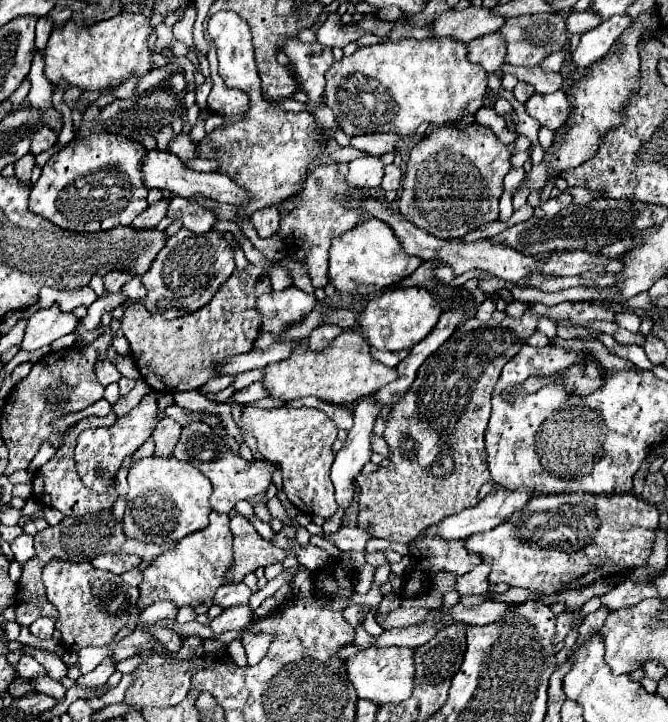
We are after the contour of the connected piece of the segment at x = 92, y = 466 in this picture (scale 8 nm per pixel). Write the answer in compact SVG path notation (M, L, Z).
M148 391L140 405L134 407L128 415L118 417L112 427L90 429L80 433L76 445L76 469L84 481L84 485L92 491L106 491L106 487L115 483L116 471L126 455L134 453L154 431L158 423L158 397L154 391Z

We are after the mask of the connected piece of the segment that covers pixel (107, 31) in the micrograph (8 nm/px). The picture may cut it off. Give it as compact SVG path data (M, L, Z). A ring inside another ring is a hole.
M120 13L112 19L98 21L94 25L78 25L74 19L66 21L52 29L50 39L44 49L46 59L46 77L56 83L66 79L70 85L76 85L86 91L100 91L110 87L112 81L120 83L134 75L144 75L150 71L150 49L148 37L152 33L150 19L138 13Z

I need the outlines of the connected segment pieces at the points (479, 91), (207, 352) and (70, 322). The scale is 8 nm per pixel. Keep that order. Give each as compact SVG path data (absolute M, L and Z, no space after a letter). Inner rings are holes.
M398 39L360 47L354 55L332 63L326 71L324 103L334 111L340 131L348 137L370 133L396 133L406 137L414 133L422 121L446 125L460 121L464 115L474 115L482 107L486 89L488 73L480 65L468 61L464 43L452 39Z
M248 265L244 271L236 269L220 287L220 293L216 293L204 309L198 309L188 317L168 321L148 311L142 301L128 303L122 317L122 331L130 343L136 367L150 389L158 393L198 389L208 379L216 377L216 373L212 373L212 365L216 365L216 361L224 361L224 357L232 357L236 353L248 353L262 323L256 299L270 291L272 287L266 271L262 267Z
M52 305L50 309L38 309L30 319L24 333L24 341L20 347L24 351L34 351L44 345L50 345L52 341L60 339L62 335L68 335L74 331L78 319L76 315L60 311L58 305Z

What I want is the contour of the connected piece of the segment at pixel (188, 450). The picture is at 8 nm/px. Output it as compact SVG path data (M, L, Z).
M204 421L190 423L182 429L182 435L180 435L172 455L176 459L192 463L194 467L198 467L212 481L214 491L212 491L212 497L210 497L210 505L216 513L230 513L238 501L252 499L254 495L264 493L270 487L272 475L276 471L276 465L270 463L270 461L262 461L262 459L244 461Z

